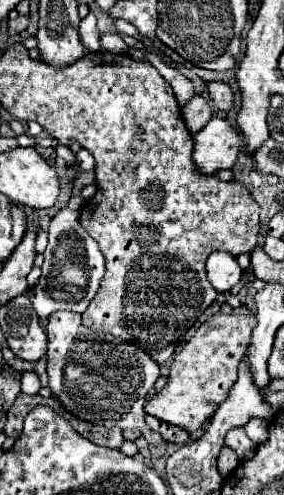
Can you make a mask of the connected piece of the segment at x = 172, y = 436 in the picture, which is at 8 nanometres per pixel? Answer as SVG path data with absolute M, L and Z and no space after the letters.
M146 416L146 424L148 424L154 432L158 432L166 442L184 444L184 442L190 438L190 434L188 434L186 430L182 430L180 426L170 426L168 422L162 422L162 420L154 418L154 416Z

